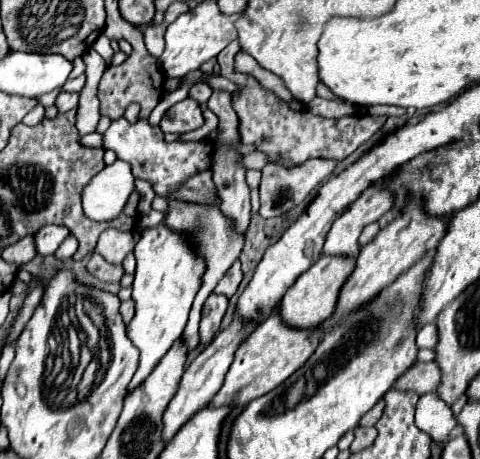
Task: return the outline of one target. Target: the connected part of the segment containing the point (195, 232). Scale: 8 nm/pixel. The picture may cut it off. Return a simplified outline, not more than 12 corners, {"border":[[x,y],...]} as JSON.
{"border":[[170,200],[166,224],[206,260],[182,338],[196,348],[204,300],[238,258],[244,238],[214,204]]}

